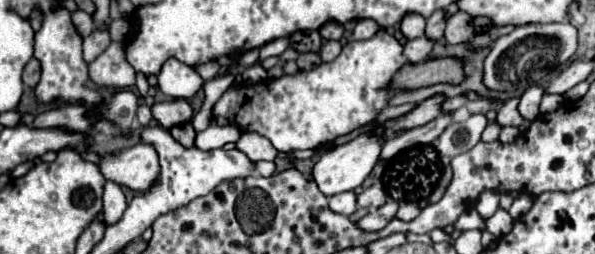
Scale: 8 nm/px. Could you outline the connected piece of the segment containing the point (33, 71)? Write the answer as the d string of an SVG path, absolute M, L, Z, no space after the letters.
M31 58L31 60L29 60L29 64L25 66L25 72L23 72L23 82L25 82L27 86L37 86L39 76L41 76L41 64L39 64L39 60Z

